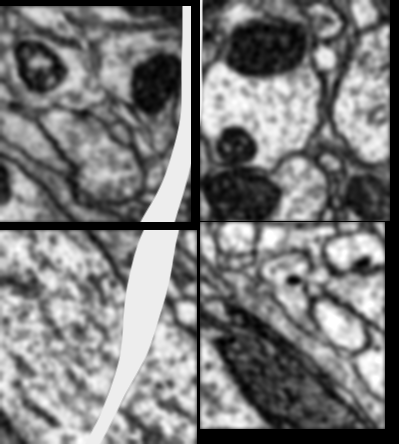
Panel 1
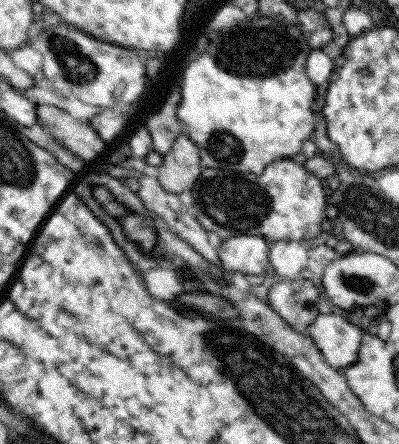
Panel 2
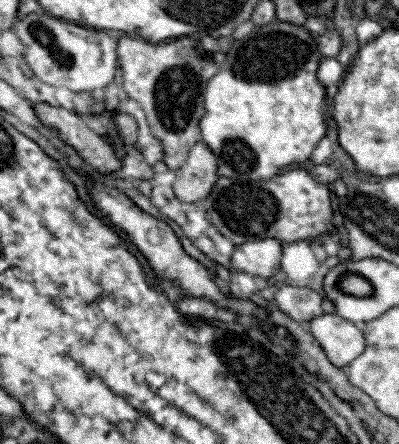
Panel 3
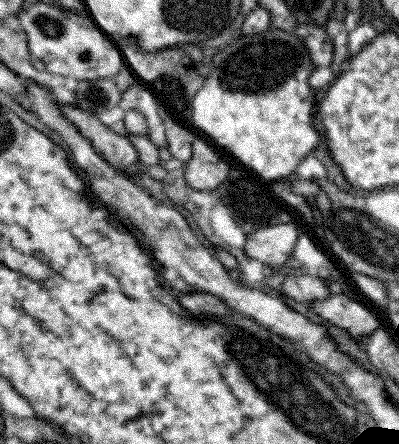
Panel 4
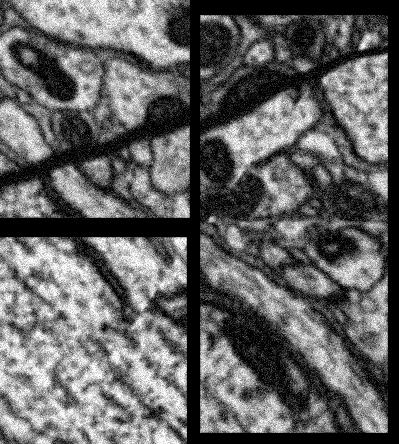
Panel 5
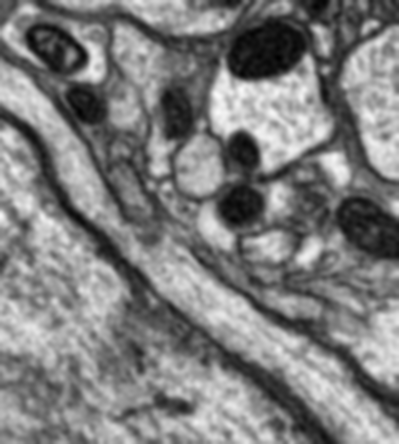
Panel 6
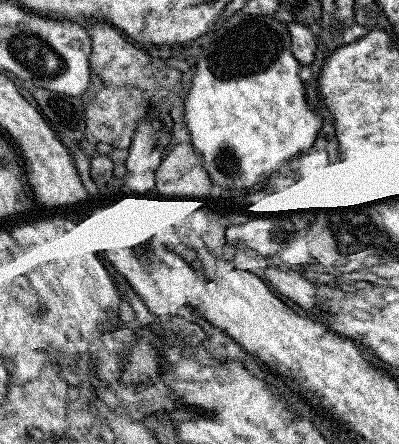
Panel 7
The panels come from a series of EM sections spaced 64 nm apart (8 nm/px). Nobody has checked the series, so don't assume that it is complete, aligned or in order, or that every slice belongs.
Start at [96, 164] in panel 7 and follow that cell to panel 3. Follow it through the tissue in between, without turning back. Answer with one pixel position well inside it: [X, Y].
[127, 125]

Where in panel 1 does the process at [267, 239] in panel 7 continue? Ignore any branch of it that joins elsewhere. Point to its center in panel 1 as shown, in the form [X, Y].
[233, 235]

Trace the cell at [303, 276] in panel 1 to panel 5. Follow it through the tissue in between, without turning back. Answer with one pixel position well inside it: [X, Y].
[273, 255]

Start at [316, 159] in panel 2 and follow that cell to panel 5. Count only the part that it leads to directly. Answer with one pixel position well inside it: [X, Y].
[301, 159]

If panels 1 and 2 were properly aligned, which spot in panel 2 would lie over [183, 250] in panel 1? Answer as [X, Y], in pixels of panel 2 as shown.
[150, 215]

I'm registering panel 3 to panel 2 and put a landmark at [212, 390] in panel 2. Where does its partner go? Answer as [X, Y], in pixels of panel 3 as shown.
[217, 393]

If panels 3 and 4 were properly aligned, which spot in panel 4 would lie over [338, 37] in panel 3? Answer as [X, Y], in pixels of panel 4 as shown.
[331, 44]

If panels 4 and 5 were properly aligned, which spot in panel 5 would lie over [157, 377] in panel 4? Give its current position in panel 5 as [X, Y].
[143, 380]

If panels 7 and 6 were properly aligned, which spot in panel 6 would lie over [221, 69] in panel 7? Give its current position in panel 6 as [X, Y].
[241, 67]

